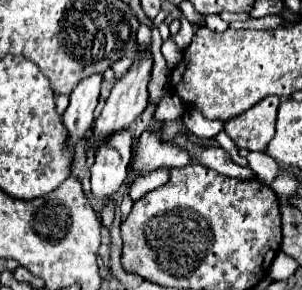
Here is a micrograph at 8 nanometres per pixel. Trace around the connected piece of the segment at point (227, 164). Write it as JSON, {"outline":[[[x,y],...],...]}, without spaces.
{"outline":[[[200,147],[200,159],[198,159],[200,165],[208,167],[208,169],[214,169],[218,171],[220,175],[226,175],[226,177],[236,177],[236,179],[252,179],[252,169],[250,167],[242,167],[238,163],[232,161],[232,157],[222,149],[206,149],[206,147]]]}

